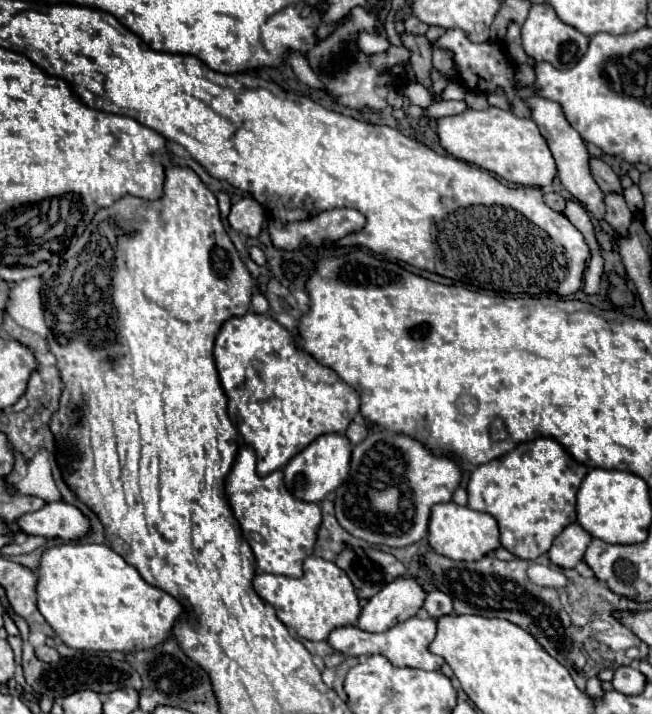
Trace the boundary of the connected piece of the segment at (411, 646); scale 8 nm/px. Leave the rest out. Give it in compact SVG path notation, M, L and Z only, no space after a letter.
M410 617L394 627L390 627L388 631L382 633L370 633L370 631L362 631L356 625L344 625L344 627L336 627L332 629L332 633L328 635L328 645L346 655L346 657L368 657L368 655L384 655L386 659L390 659L390 663L394 663L396 667L414 667L414 669L426 669L426 671L436 671L444 659L438 655L432 655L428 651L428 643L434 639L436 635L436 619L434 617Z

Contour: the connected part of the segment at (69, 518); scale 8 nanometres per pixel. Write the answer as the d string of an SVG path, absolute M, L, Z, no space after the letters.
M64 501L46 503L40 511L26 513L18 525L28 535L60 537L64 541L80 541L90 533L90 519L78 507Z

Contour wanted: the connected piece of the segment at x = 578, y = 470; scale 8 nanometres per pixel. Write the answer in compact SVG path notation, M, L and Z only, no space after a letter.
M538 437L528 443L520 443L514 451L490 463L478 465L468 481L468 507L496 517L502 547L506 547L520 559L534 561L538 555L550 549L554 537L560 535L566 525L576 521L576 493L586 473L588 469L582 463L576 463L576 459L572 459L572 455L568 455L568 451L564 451L564 447L556 443L556 439Z

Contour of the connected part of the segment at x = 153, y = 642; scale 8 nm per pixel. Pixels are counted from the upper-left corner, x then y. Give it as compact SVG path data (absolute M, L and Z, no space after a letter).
M68 543L44 551L38 569L38 609L52 625L62 643L74 649L86 651L142 651L166 643L172 635L172 627L184 617L184 607L178 599L148 585L140 573L128 565L108 545L96 543Z

